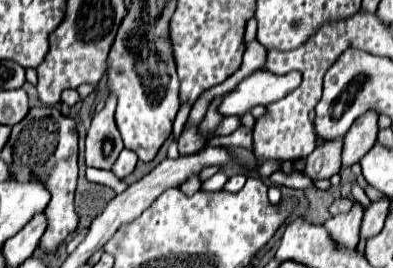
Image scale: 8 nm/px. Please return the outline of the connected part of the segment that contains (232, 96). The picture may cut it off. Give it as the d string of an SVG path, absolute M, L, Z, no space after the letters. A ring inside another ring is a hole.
M256 70L244 78L218 106L222 116L240 116L250 112L254 106L270 104L284 98L288 92L298 88L302 82L300 72L288 72L286 76L272 76L270 72ZM232 110L232 112L230 112Z

